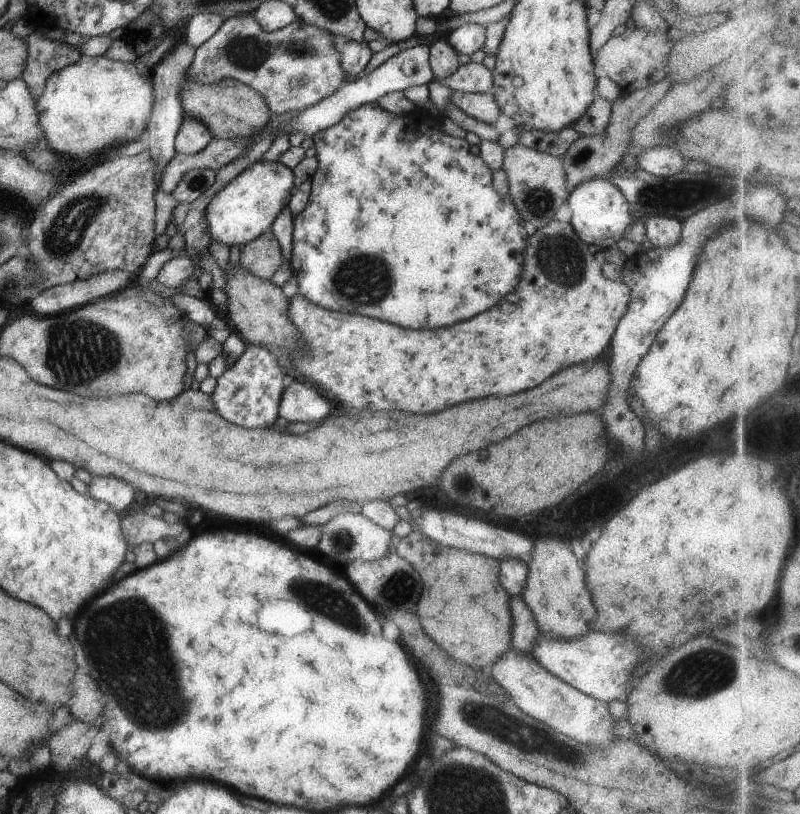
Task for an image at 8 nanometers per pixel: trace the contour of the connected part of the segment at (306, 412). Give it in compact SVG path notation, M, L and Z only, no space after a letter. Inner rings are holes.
M290 380L283 390L278 414L286 422L320 422L336 412L330 400L324 398L313 384Z

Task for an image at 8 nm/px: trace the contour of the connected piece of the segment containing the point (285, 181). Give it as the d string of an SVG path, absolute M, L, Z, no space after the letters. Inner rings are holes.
M258 161L250 165L222 188L207 206L206 218L211 241L223 242L231 248L258 238L271 228L288 205L294 182L293 170L280 161Z

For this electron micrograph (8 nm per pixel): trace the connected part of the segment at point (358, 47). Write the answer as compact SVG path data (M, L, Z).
M332 35L333 46L338 51L342 70L350 75L356 75L366 67L374 56L369 42L350 40L348 37Z

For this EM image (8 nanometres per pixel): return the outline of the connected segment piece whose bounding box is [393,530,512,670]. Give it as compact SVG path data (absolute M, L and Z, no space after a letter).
M414 530L396 540L393 551L422 576L423 589L414 610L425 633L455 661L489 670L491 664L512 647L511 596L498 584L500 561L442 546Z

